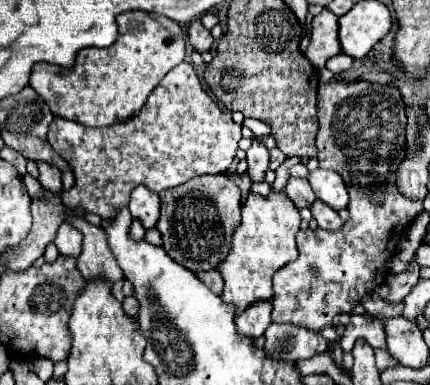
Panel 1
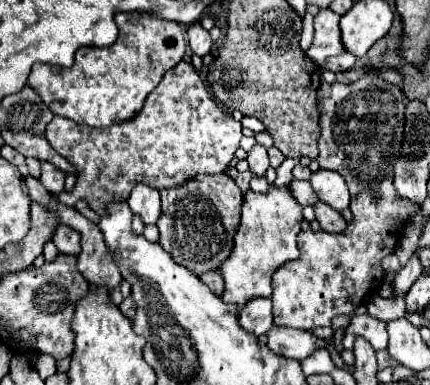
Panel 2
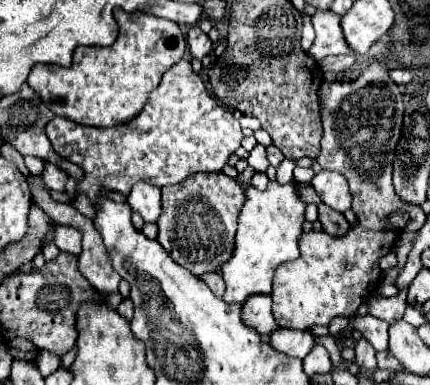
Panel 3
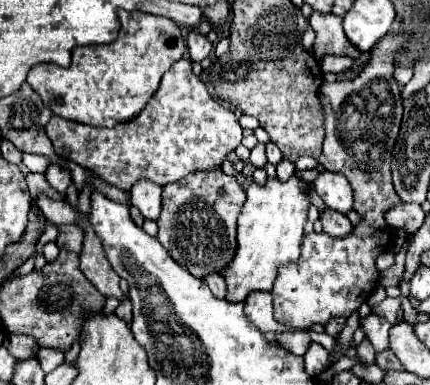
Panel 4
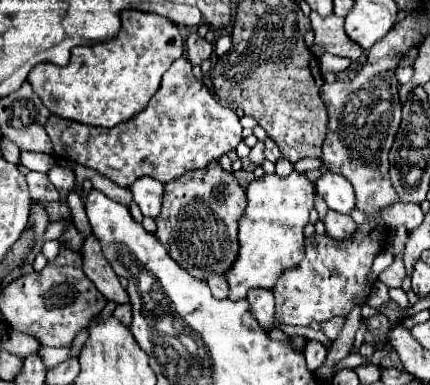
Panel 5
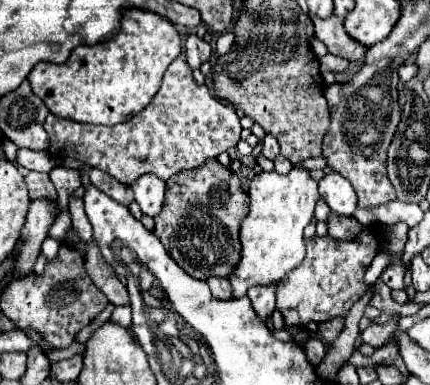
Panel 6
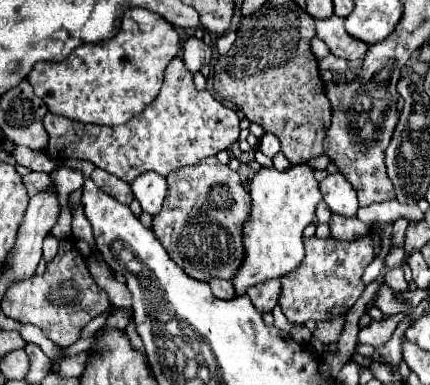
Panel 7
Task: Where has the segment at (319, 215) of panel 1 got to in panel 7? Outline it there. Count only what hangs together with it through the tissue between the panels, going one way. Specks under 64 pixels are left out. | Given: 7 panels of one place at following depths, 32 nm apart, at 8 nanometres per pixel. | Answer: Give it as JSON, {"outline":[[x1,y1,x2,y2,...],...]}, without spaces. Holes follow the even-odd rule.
{"outline":[[332,214,328,224,330,224,330,234,336,240,356,240,368,232,368,226,360,222,358,218,346,218,346,216]]}

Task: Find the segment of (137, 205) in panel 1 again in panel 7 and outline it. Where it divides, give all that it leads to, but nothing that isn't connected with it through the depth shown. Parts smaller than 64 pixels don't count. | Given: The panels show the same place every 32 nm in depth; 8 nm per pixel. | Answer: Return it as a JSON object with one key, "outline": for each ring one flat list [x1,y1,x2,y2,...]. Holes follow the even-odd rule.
{"outline":[[146,172,144,176,138,176,130,186,132,186,134,198,142,206,142,212,156,216,166,196,166,180,162,176,156,176,154,172]]}

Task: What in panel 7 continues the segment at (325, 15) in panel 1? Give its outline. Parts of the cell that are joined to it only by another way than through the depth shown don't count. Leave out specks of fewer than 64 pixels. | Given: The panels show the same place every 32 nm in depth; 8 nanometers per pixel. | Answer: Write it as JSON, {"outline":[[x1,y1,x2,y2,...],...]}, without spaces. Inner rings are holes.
{"outline":[[338,16,316,20,316,36,326,42,334,56,340,56,344,60,360,60,368,50,368,44,360,44,360,40,348,36,344,28,344,18]]}

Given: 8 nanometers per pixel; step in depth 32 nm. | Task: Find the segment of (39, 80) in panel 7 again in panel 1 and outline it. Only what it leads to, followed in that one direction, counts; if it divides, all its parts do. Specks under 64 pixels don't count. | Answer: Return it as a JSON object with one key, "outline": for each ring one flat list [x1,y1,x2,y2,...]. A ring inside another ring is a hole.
{"outline":[[140,10,122,12,116,22,120,34,110,48,80,50,72,68,60,68,46,62,32,68,30,86,50,106,54,116,90,128,124,122,140,112,160,80,184,60,186,40,178,22]]}

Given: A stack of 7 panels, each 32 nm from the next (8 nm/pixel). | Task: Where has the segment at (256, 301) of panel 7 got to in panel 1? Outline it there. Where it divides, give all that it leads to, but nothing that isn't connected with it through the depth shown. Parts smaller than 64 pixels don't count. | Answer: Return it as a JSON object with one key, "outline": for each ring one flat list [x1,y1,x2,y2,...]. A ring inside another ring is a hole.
{"outline":[[260,302,252,304,252,308,246,308,238,318,236,318,236,328,242,336,248,336,252,340,260,338,264,330,270,326,270,312,272,304,270,302]]}

